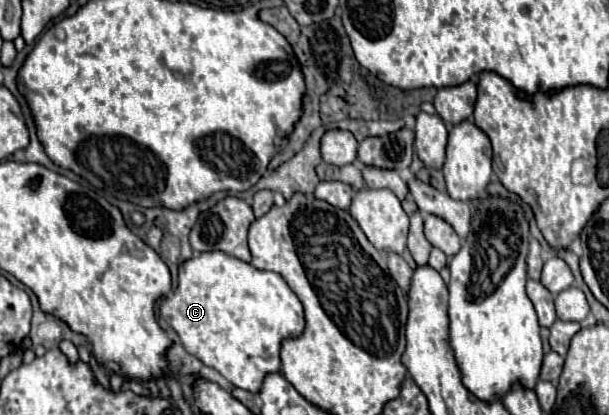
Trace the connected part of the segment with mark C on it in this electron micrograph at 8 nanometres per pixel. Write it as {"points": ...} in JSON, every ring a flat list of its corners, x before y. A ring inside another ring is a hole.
{"points":[[199,252,185,260,175,292,161,302,159,312,189,354,253,394,259,392,265,374,279,372,281,342,305,328,303,306,281,274,257,270,225,252]]}

